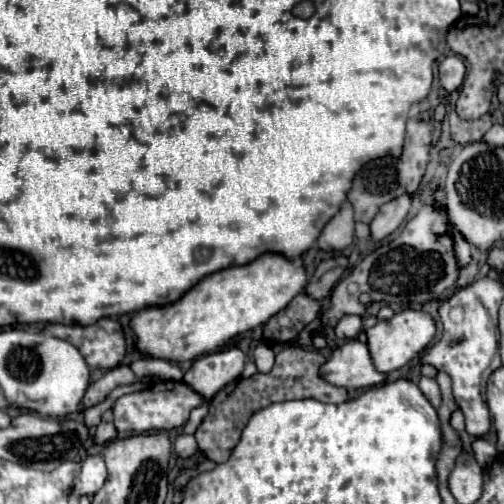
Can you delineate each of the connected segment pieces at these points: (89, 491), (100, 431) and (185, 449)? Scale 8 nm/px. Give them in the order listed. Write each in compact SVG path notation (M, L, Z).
M98 454L96 456L88 456L84 462L82 462L82 470L80 474L74 478L72 482L72 492L76 496L92 496L94 492L98 492L104 482L106 482L106 466L104 466L104 458L100 458Z
M104 412L102 414L102 422L98 424L96 428L96 434L94 434L94 444L108 444L110 440L116 440L118 438L118 432L114 428L114 420L112 420L112 412Z
M178 436L174 442L174 452L180 458L190 458L196 454L196 450L198 450L198 444L196 444L194 436Z

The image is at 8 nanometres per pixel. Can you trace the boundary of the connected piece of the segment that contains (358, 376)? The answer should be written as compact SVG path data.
M358 340L336 348L328 362L320 368L320 372L326 382L334 386L344 386L348 390L378 386L386 380L386 374L374 368L368 346Z

